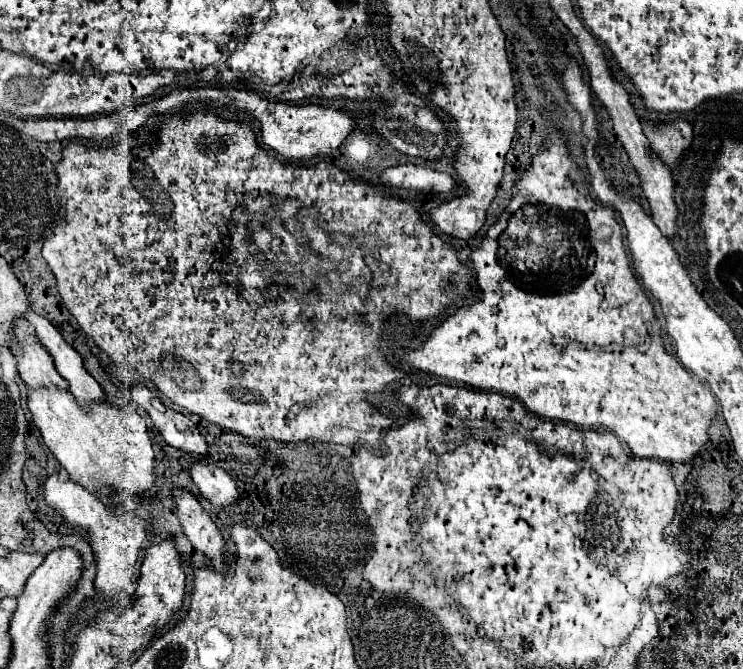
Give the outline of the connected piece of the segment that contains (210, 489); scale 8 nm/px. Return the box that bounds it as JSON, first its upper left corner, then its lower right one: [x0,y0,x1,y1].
[192,463,242,507]

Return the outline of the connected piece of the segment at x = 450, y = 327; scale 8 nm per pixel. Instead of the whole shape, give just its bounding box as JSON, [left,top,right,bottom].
[394,135,716,466]

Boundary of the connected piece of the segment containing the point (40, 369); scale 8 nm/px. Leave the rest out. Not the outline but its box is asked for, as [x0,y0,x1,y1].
[16,319,68,389]

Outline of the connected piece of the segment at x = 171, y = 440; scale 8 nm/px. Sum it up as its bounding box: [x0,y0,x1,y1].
[132,385,208,457]

